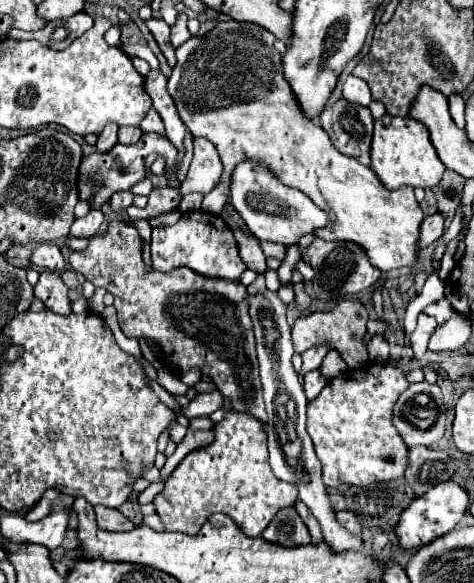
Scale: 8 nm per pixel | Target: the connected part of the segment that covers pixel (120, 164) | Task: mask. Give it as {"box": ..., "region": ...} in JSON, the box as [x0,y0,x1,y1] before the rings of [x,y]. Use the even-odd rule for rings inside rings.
{"box":[78,134,178,208],"region":[[[142,134],[140,142],[136,142],[132,146],[118,144],[106,154],[94,152],[90,156],[84,156],[82,164],[80,164],[80,172],[78,172],[80,200],[92,200],[92,208],[100,208],[104,202],[110,200],[112,194],[116,194],[120,190],[130,190],[136,182],[140,182],[144,178],[144,158],[152,152],[166,160],[166,168],[170,168],[178,158],[176,146],[172,146],[172,142],[162,134]]]}

